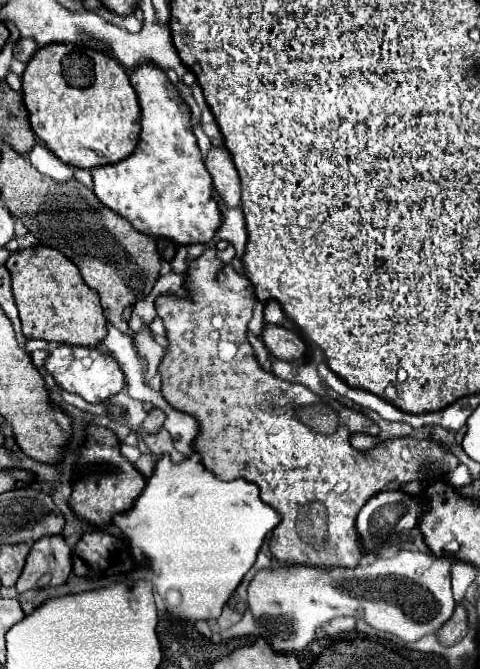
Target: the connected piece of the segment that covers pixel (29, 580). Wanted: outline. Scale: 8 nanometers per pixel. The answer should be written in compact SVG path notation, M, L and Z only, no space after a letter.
M62 535L38 539L24 563L16 589L24 593L42 585L62 585L72 571L72 549Z

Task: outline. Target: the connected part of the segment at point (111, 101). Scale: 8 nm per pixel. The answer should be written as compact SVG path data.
M78 43L40 47L22 75L34 133L66 165L92 169L126 159L140 137L140 103L124 67L104 51Z

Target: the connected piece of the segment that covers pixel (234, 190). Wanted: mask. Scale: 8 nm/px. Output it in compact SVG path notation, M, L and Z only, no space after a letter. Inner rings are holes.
M212 147L206 157L206 169L212 175L214 189L218 191L226 207L238 207L240 205L240 179L238 179L230 153L226 149Z

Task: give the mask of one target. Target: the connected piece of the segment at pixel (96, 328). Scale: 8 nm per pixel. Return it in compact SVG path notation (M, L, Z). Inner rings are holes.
M44 245L28 247L12 253L6 267L12 277L12 293L20 311L22 333L26 339L96 347L106 337L106 317L102 313L98 293L84 283L76 265L72 265L72 261L60 251ZM46 303L66 303L66 329L42 329L46 321Z

